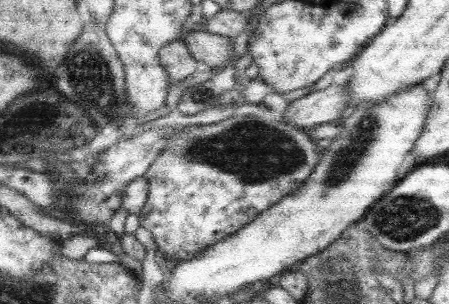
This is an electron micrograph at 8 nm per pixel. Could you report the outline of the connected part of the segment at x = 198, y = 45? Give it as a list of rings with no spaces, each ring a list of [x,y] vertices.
[[[196,28],[194,31],[189,31],[182,39],[189,50],[189,55],[195,61],[201,61],[209,67],[217,69],[227,65],[230,66],[237,58],[232,59],[232,39],[228,37]]]

